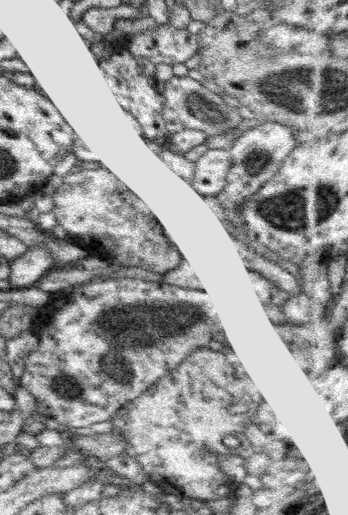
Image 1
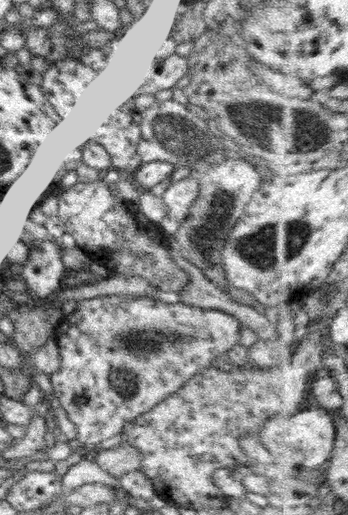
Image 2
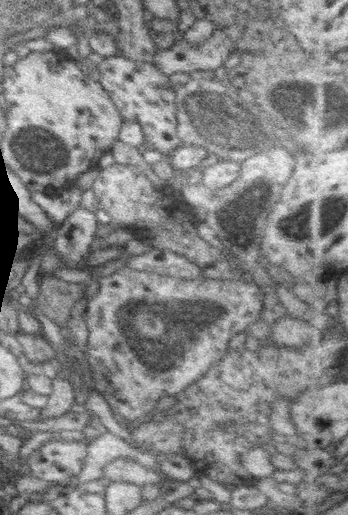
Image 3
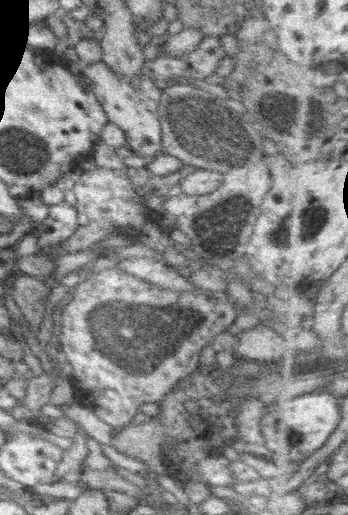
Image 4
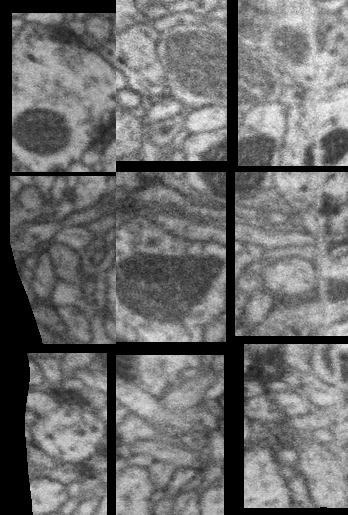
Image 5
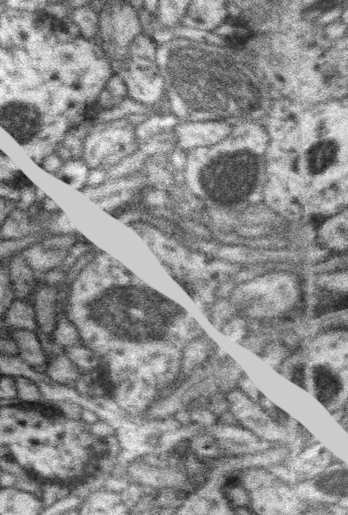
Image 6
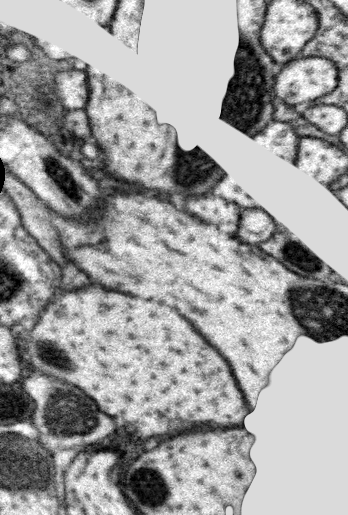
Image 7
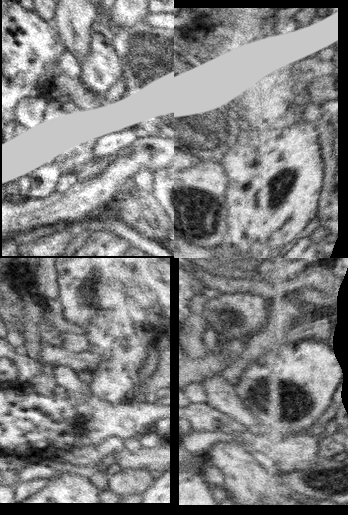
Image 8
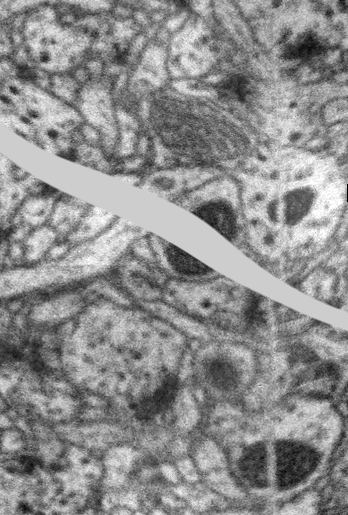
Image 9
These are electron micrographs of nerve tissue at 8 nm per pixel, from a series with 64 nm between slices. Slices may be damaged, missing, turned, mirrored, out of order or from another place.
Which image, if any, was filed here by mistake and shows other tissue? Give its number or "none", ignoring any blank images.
7

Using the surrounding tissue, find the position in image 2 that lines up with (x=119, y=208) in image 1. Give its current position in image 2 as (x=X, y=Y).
(x=121, y=220)

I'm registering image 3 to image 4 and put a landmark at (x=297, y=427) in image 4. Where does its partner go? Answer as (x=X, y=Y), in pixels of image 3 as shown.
(x=326, y=414)

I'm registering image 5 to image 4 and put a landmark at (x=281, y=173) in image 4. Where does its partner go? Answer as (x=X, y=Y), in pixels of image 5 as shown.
(x=298, y=105)

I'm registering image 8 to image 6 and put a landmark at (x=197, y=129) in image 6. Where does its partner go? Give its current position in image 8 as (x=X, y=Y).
(x=167, y=146)

